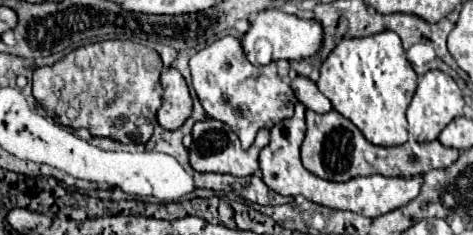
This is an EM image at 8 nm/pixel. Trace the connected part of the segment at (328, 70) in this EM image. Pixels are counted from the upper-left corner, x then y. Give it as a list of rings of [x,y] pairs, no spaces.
[[[394,31],[352,39],[344,37],[324,59],[316,85],[322,95],[330,99],[334,109],[350,119],[370,143],[390,147],[408,141],[406,107],[416,91],[418,77]]]

